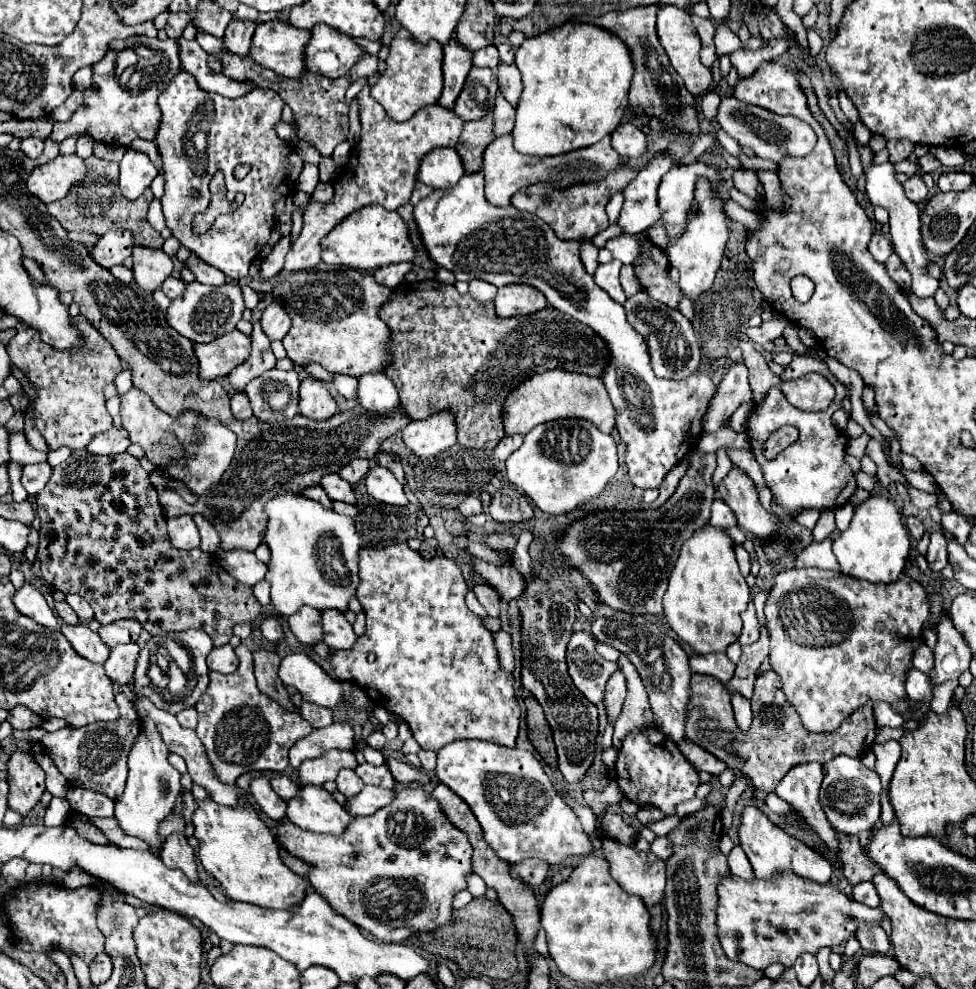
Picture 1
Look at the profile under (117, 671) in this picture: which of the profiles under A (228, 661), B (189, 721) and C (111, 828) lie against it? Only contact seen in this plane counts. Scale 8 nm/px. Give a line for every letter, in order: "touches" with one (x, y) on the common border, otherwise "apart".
A: apart
B: apart
C: apart

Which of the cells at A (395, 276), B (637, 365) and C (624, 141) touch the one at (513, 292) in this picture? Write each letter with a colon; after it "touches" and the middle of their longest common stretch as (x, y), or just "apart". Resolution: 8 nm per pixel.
A: apart
B: touches (528, 285)
C: apart

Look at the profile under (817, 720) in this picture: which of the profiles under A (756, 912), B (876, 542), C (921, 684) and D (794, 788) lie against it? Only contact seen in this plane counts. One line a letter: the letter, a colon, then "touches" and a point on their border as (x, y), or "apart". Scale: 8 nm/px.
A: apart
B: touches (872, 582)
C: touches (905, 683)
D: apart

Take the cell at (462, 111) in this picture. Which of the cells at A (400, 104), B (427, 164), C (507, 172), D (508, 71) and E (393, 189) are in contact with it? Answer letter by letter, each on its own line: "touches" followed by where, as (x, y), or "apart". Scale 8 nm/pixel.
A: apart
B: apart
C: apart
D: touches (497, 80)
E: touches (457, 116)

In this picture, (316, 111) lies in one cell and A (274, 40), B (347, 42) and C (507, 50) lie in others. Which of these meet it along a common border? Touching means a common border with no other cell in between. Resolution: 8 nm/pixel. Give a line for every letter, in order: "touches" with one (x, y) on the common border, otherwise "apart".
A: touches (274, 71)
B: touches (336, 77)
C: apart

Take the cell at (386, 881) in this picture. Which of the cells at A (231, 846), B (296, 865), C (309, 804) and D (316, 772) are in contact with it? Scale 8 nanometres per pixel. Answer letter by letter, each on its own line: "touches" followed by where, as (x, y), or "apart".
A: touches (275, 839)
B: touches (298, 859)
C: touches (318, 832)
D: apart

